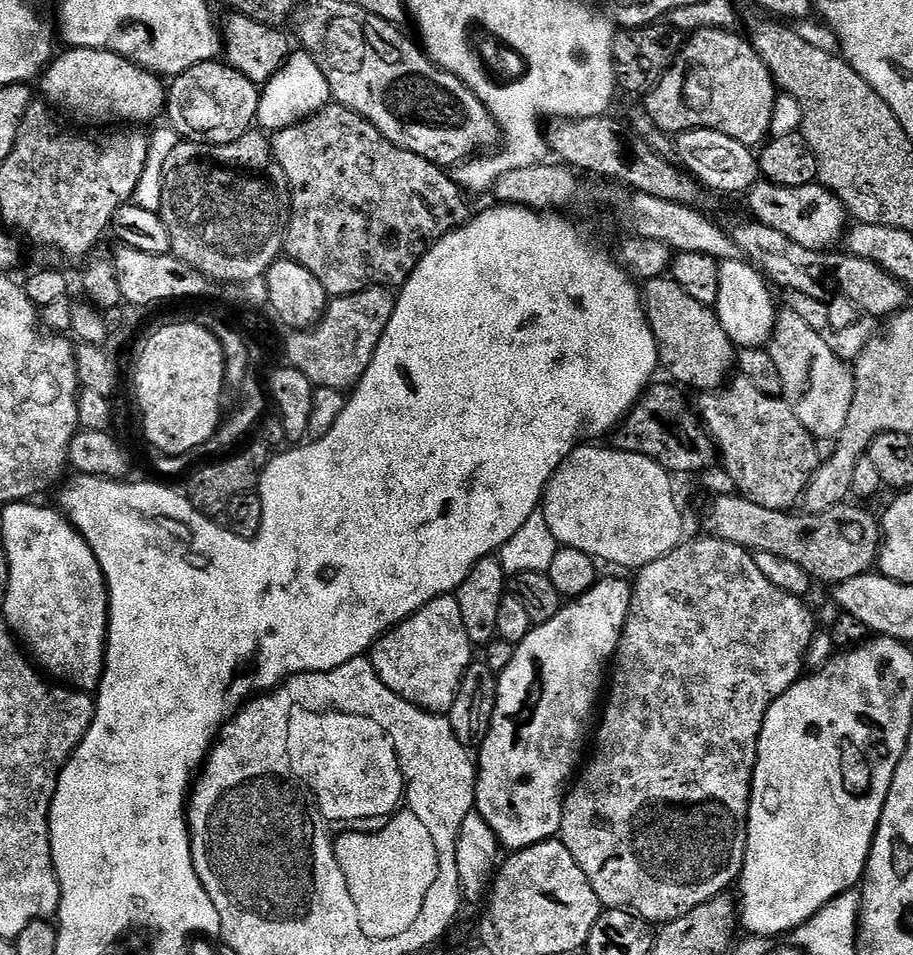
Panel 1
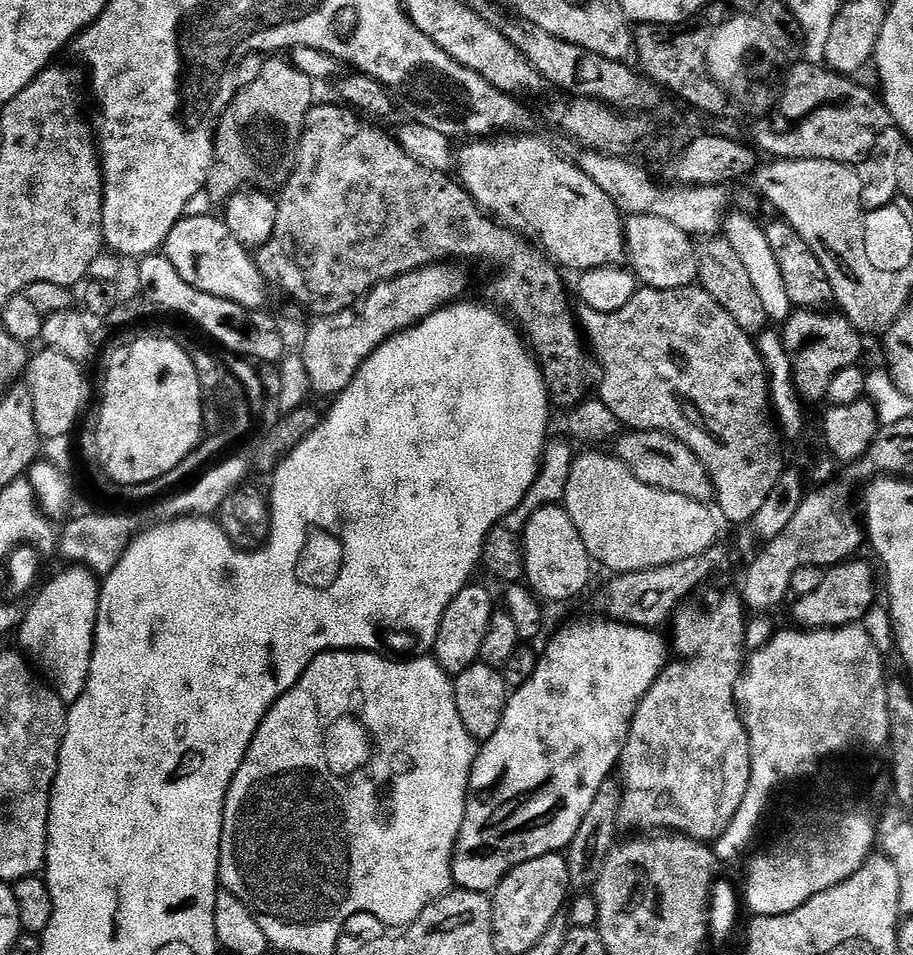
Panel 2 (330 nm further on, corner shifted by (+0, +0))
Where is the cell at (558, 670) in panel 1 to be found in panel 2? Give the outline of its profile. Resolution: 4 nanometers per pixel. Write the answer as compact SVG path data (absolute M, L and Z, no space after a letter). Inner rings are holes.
M609 618L600 619L602 620L580 620L577 622L577 624L572 624L569 626L569 628L562 629L561 632L549 642L548 649L543 649L540 661L538 662L538 670L534 672L534 678L530 678L530 682L526 682L526 686L515 689L515 691L509 695L508 705L506 706L506 710L504 711L502 722L498 726L498 730L491 736L491 738L483 741L482 747L479 749L479 751L477 751L476 762L472 767L472 778L468 783L468 809L466 810L464 821L460 827L460 835L456 837L456 853L454 853L452 856L452 879L457 889L465 892L482 892L485 894L491 893L501 884L506 873L517 868L517 866L519 866L522 862L530 862L534 858L542 858L551 852L563 853L565 849L567 849L568 845L572 843L574 834L578 834L578 826L582 826L582 818L586 818L586 810L590 810L590 806L594 806L594 798L598 794L598 790L603 784L609 783L611 776L608 775L610 775L611 772L615 773L617 771L620 756L624 752L624 744L628 741L628 732L632 729L632 720L634 719L636 711L642 702L642 698L650 690L650 686L654 686L654 682L660 677L660 671L664 669L664 665L669 663L670 648L666 643L665 637L664 640L662 637L660 637L661 633L659 631L636 628L632 624L623 624L617 620L611 620Z

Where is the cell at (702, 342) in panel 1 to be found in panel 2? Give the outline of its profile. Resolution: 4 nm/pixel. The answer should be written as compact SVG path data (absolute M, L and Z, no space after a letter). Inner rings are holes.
M508 134L500 139L476 138L465 143L461 147L464 149L459 149L458 179L472 195L476 205L507 228L527 236L561 269L573 268L576 274L583 274L591 268L623 265L626 260L626 220L610 194L606 194L606 190L602 190L594 178L587 176L575 159L567 160L554 145L536 136L524 135L528 134Z

